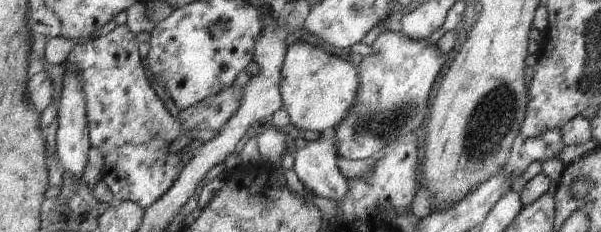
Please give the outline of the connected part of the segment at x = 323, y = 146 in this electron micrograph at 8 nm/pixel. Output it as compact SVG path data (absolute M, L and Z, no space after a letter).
M334 135L308 142L306 147L299 150L291 147L294 153L292 169L301 183L312 194L335 201L347 193L349 180L339 171L336 145Z

